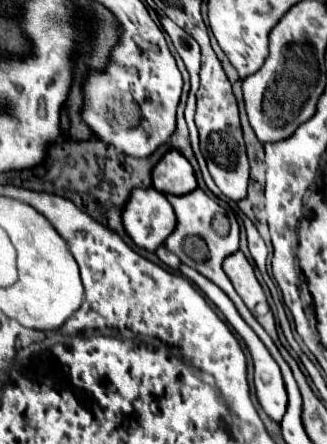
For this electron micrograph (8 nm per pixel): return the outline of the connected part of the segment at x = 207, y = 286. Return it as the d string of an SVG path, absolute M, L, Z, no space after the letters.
M179 265L179 271L187 277L187 279L191 279L219 309L221 309L221 313L225 315L225 319L231 323L231 327L243 337L243 341L247 343L247 347L249 347L249 353L251 353L251 357L253 357L253 365L255 365L255 393L257 393L257 399L259 399L259 403L261 403L261 407L265 409L265 413L271 417L271 419L275 419L275 421L281 421L283 419L283 415L285 415L285 409L287 409L287 389L285 389L285 383L283 383L283 377L281 377L281 369L279 369L279 365L275 363L275 359L271 357L271 353L267 351L267 347L263 345L263 341L257 337L257 333L241 319L241 315L237 313L237 309L235 309L235 305L233 305L233 301L213 283L213 281L209 281L207 277L203 277L201 273L197 273L195 269L191 269L189 265Z

